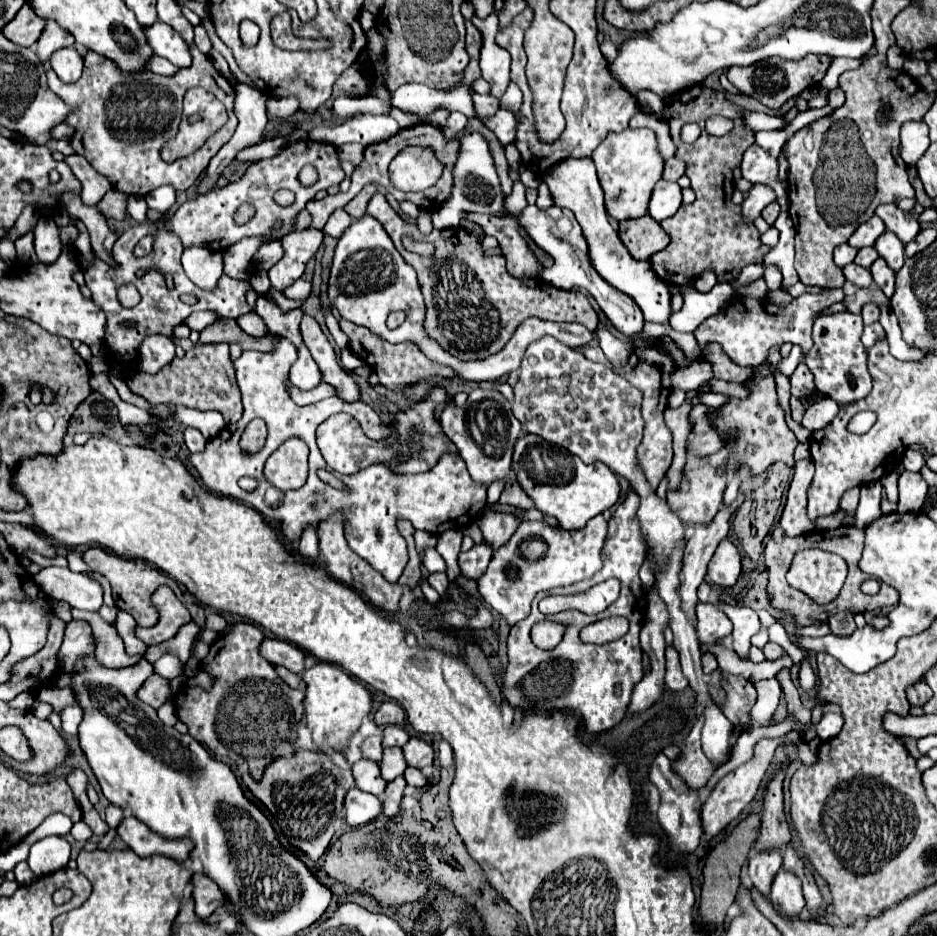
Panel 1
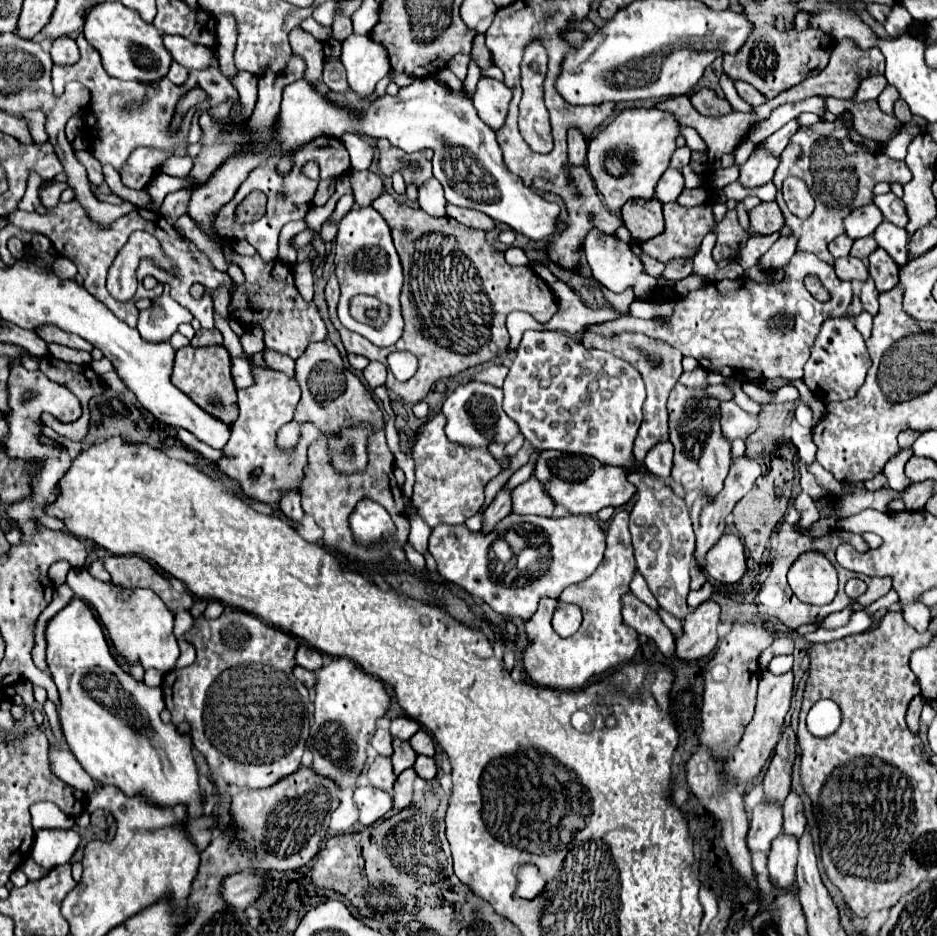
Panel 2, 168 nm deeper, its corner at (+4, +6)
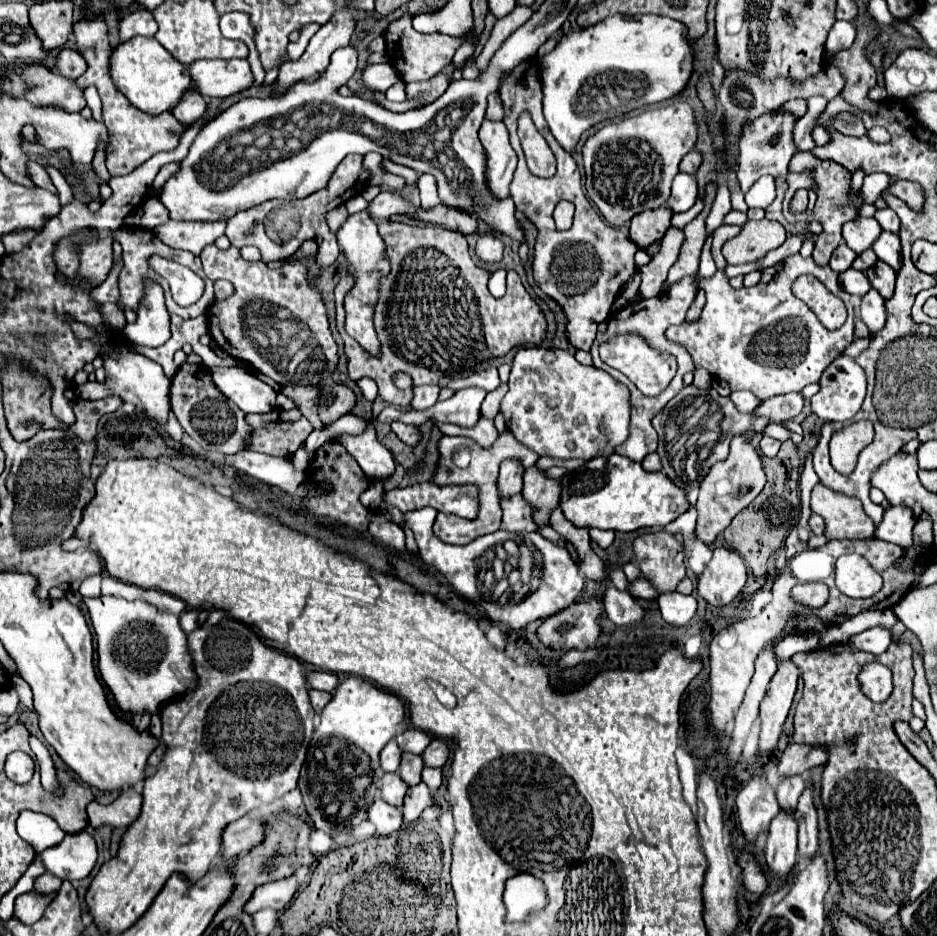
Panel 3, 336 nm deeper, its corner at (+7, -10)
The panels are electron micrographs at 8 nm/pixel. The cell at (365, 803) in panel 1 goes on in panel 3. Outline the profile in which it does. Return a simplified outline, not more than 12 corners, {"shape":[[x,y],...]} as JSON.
{"shape":[[382,798],[370,804],[366,816],[376,836],[388,836],[402,826],[400,808]]}

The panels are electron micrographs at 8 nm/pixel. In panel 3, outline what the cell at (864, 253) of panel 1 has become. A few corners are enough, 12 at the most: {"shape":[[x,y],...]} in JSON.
{"shape":[[874,250],[856,256],[852,268],[866,272],[876,264]]}

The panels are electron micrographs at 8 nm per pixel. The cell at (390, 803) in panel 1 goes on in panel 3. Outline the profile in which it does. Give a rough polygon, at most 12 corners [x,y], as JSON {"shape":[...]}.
{"shape":[[426,784],[408,788],[402,816],[410,824],[432,804]]}

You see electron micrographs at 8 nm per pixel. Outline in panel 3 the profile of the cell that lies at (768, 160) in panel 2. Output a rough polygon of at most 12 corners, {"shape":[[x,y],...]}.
{"shape":[[766,112],[740,136],[742,192],[788,174],[794,116]]}

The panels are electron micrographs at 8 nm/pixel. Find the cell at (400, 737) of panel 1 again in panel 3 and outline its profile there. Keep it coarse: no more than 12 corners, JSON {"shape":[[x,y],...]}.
{"shape":[[416,728],[396,736],[402,752],[422,754],[432,736]]}

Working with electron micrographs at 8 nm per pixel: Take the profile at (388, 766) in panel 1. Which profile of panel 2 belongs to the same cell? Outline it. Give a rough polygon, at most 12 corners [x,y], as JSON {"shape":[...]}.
{"shape":[[393,740],[393,772],[413,766],[417,752],[409,742]]}

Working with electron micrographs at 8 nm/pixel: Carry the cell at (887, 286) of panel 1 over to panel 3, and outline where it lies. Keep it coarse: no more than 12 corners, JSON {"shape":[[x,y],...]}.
{"shape":[[876,262],[866,276],[884,300],[894,296],[896,272]]}

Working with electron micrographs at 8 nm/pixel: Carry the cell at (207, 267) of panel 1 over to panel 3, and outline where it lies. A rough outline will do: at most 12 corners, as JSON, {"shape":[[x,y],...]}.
{"shape":[[158,198],[144,202],[142,228],[156,228],[168,220]]}

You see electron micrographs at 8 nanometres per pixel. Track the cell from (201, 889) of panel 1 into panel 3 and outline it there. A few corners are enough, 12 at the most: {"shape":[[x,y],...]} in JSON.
{"shape":[[296,878],[258,886],[246,914],[282,910],[296,892]]}

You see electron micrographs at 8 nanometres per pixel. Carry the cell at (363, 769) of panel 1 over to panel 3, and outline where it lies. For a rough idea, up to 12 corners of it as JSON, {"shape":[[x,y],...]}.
{"shape":[[396,772],[380,780],[382,800],[402,806],[408,786]]}

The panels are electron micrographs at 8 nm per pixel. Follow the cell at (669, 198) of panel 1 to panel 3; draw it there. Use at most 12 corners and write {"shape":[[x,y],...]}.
{"shape":[[678,174],[668,208],[686,212],[698,196],[696,178]]}

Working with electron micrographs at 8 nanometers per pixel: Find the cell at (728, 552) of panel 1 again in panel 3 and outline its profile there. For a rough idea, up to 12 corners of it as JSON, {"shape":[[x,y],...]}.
{"shape":[[714,548],[698,578],[712,606],[730,604],[746,584],[746,566],[730,548]]}

